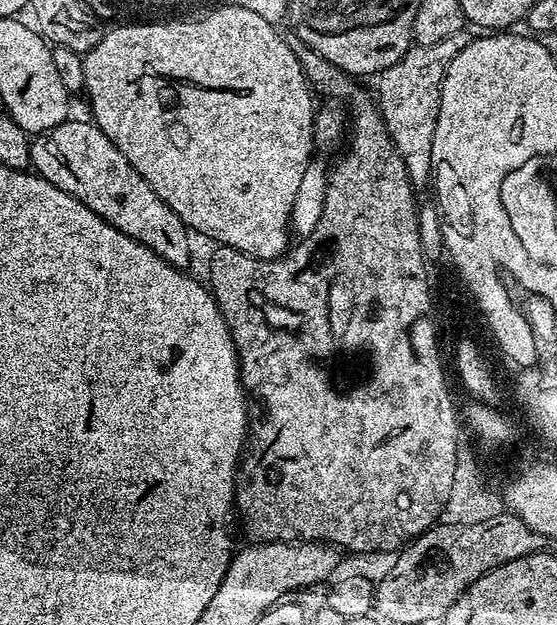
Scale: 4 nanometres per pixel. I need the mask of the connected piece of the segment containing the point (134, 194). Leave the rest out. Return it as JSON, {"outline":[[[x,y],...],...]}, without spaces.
{"outline":[[[68,119],[48,133],[40,133],[31,142],[30,168],[44,177],[53,187],[73,195],[89,211],[96,213],[105,223],[117,227],[139,245],[148,245],[161,259],[177,269],[186,270],[191,261],[191,237],[188,227],[175,212],[137,175],[137,171],[117,151],[94,121]]]}

